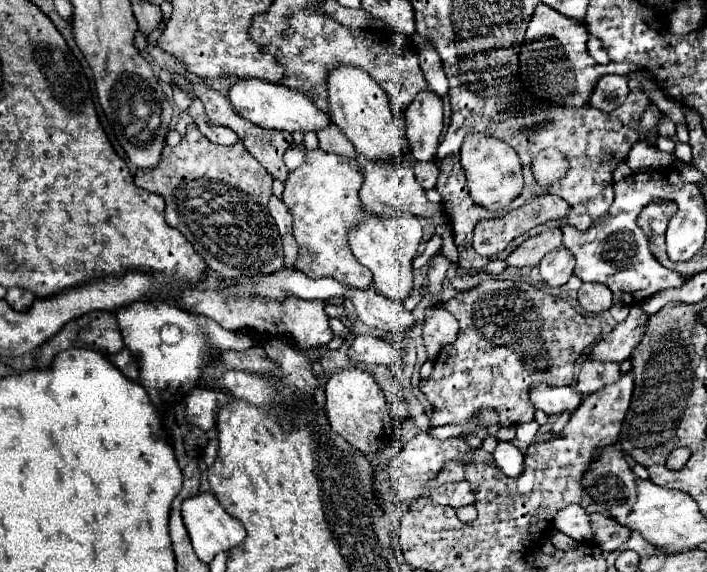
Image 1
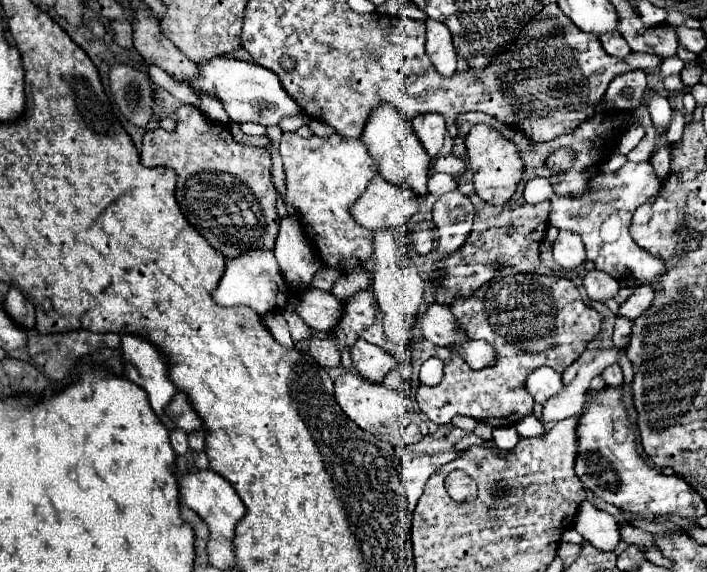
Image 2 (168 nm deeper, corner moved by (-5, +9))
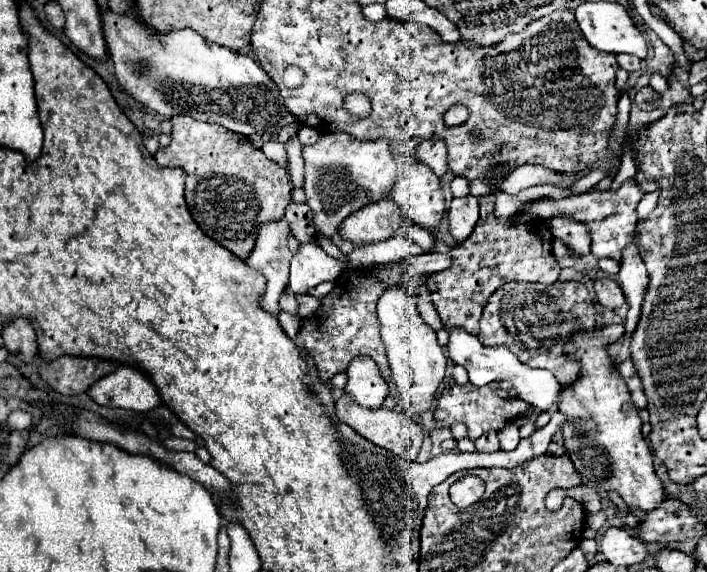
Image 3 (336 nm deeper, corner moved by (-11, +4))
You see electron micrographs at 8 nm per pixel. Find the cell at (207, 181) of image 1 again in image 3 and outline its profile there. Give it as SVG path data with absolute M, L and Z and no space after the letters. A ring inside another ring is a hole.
M190 116L172 118L172 142L154 154L160 166L180 166L186 172L186 204L194 222L212 240L234 252L240 260L246 260L254 248L260 224L284 218L284 208L290 202L290 176L276 162L268 160L258 148L250 144L246 136L226 130L220 124L196 122Z

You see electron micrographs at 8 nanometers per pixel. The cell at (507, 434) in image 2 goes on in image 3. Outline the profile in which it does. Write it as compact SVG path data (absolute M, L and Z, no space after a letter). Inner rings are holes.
M510 424L506 428L502 428L498 432L498 438L500 438L500 448L502 450L514 450L520 442L520 436L518 436L518 426L516 424Z

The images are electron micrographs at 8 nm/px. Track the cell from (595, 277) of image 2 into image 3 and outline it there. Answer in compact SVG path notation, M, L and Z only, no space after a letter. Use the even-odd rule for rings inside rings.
M600 278L594 282L594 290L596 290L596 298L602 306L616 310L618 306L624 304L624 292L620 288L620 284L612 278Z

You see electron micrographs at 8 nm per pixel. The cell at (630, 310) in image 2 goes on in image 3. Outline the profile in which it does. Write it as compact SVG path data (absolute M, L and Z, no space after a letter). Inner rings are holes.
M624 324L608 326L590 336L580 336L576 332L566 346L566 354L578 360L582 368L578 380L564 388L562 402L558 404L560 412L570 420L562 428L562 436L566 452L588 486L618 492L630 510L652 512L666 500L666 488L654 472L652 454L642 436L642 420L632 404L630 392L604 352L604 346L618 340L622 332Z

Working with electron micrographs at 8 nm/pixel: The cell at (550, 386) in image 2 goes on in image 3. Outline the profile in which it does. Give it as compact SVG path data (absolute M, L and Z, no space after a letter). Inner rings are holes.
M452 328L450 330L450 340L448 340L448 358L456 364L462 364L468 370L470 382L476 386L486 386L490 382L502 382L508 380L512 382L512 388L518 390L518 396L528 402L530 406L538 408L538 410L550 410L562 394L562 386L560 382L554 378L552 372L548 370L534 370L526 364L522 364L508 348L504 346L484 346L480 344L480 340L476 336L472 336L470 332L464 332L464 328Z

